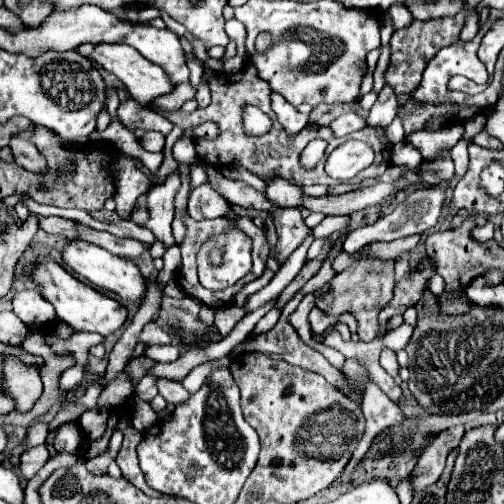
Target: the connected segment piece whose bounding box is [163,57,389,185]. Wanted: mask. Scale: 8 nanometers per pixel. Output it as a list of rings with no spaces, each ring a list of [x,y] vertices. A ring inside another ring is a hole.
[[[247,57],[243,69],[241,69],[237,75],[211,77],[211,79],[207,81],[207,85],[209,85],[209,89],[211,89],[211,103],[209,103],[209,107],[196,109],[193,113],[187,113],[187,115],[181,113],[181,111],[175,111],[175,113],[171,113],[171,115],[163,113],[163,115],[165,115],[167,119],[171,119],[175,125],[181,125],[183,129],[193,127],[193,125],[199,125],[199,123],[203,123],[203,121],[219,123],[219,127],[221,127],[221,139],[217,139],[217,147],[215,147],[215,141],[205,141],[205,139],[195,143],[199,159],[203,161],[203,157],[205,157],[205,161],[207,161],[209,165],[215,165],[215,161],[217,161],[217,165],[223,165],[223,167],[241,165],[241,167],[249,169],[251,173],[255,173],[257,177],[261,177],[265,183],[271,183],[271,179],[281,177],[281,179],[287,179],[287,181],[291,181],[291,183],[295,183],[295,185],[313,185],[313,183],[319,183],[319,185],[333,185],[333,179],[331,179],[331,177],[325,173],[325,169],[323,169],[323,161],[321,161],[321,163],[317,165],[317,169],[313,169],[313,171],[303,171],[303,169],[299,167],[299,153],[303,151],[303,147],[305,147],[311,139],[319,137],[319,139],[325,139],[325,141],[329,143],[327,153],[331,153],[339,143],[343,143],[343,141],[347,141],[347,139],[361,139],[361,141],[365,141],[365,143],[369,143],[369,145],[373,147],[373,151],[375,151],[375,161],[371,163],[371,167],[367,167],[365,171],[361,171],[361,173],[353,179],[353,183],[359,183],[359,181],[363,181],[365,177],[379,177],[379,175],[389,167],[389,151],[385,153],[385,147],[377,141],[377,135],[375,135],[375,131],[373,131],[371,127],[365,127],[365,129],[359,131],[359,133],[349,133],[349,135],[345,135],[345,137],[335,137],[333,131],[331,131],[329,127],[309,123],[309,127],[305,127],[305,129],[299,131],[297,135],[289,135],[289,133],[283,129],[283,125],[279,123],[275,111],[271,109],[271,97],[269,97],[271,87],[267,87],[267,83],[265,83],[263,79],[259,79],[257,69],[255,69],[251,57]],[[247,103],[259,105],[261,111],[265,111],[265,113],[273,119],[271,131],[265,133],[263,137],[249,137],[249,135],[245,135],[245,131],[243,131],[241,107],[247,105]]]

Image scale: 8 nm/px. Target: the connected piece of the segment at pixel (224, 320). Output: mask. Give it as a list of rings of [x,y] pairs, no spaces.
[[[223,307],[219,311],[215,311],[215,327],[219,331],[221,337],[227,337],[229,331],[235,327],[235,323],[245,315],[245,311],[241,307]]]

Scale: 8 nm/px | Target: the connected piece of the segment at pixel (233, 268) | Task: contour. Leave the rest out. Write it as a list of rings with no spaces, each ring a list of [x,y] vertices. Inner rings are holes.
[[[229,231],[211,237],[197,255],[199,283],[211,291],[221,291],[243,279],[251,271],[251,239],[241,231]],[[213,249],[221,249],[221,263],[215,265],[209,259]]]

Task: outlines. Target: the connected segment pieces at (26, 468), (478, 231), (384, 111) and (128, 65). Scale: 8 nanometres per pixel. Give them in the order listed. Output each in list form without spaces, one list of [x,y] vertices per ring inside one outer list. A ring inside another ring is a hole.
[[[37,445],[37,447],[29,449],[29,451],[25,451],[25,453],[21,455],[21,465],[19,465],[21,477],[23,477],[25,481],[33,479],[33,477],[37,475],[37,471],[45,465],[47,459],[49,459],[47,445]]]
[[[487,221],[485,225],[477,225],[475,229],[471,229],[471,235],[481,243],[485,243],[485,241],[489,241],[489,239],[493,239],[493,223],[491,221]]]
[[[383,87],[383,91],[379,93],[373,109],[371,109],[371,119],[369,123],[371,125],[381,125],[381,127],[387,127],[391,125],[391,121],[395,119],[397,115],[397,97],[395,93],[391,91],[391,87]]]
[[[97,43],[91,59],[113,73],[119,81],[123,81],[127,91],[141,105],[147,105],[151,99],[171,91],[171,83],[167,83],[167,75],[163,75],[163,69],[155,67],[129,45]]]

